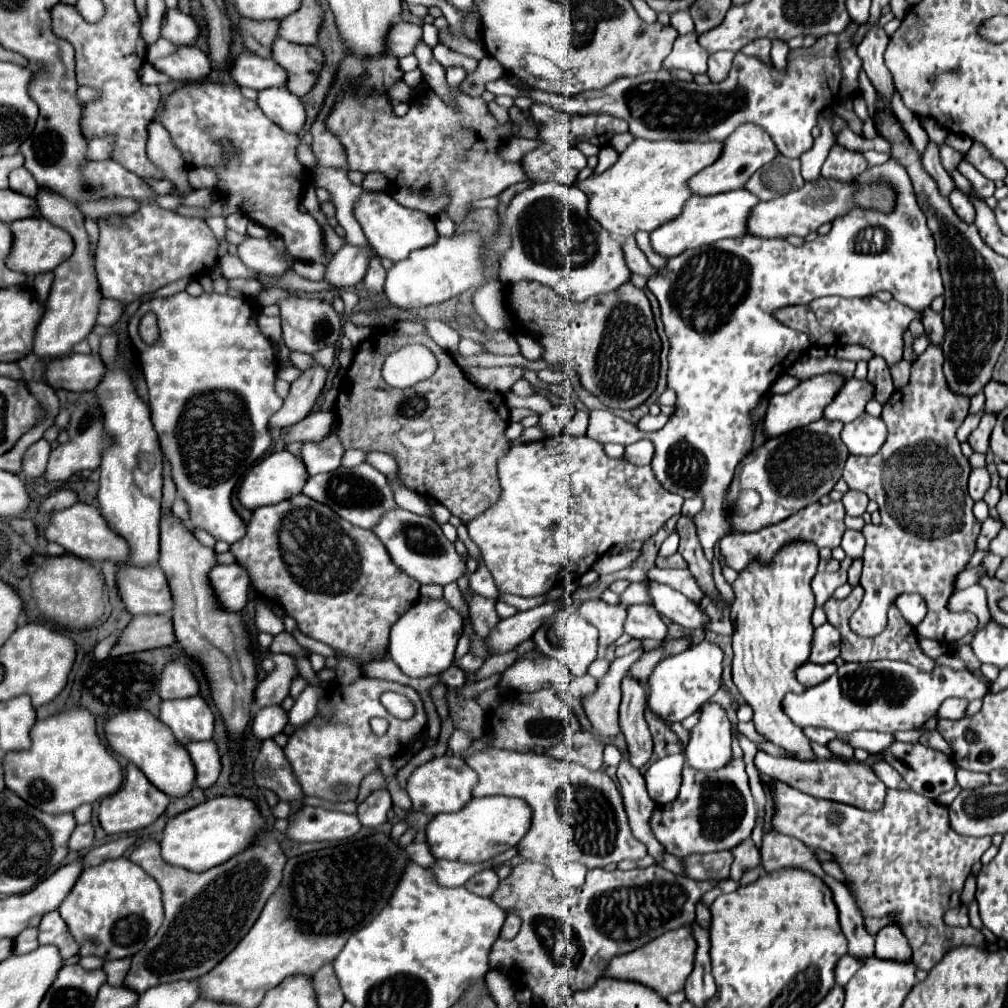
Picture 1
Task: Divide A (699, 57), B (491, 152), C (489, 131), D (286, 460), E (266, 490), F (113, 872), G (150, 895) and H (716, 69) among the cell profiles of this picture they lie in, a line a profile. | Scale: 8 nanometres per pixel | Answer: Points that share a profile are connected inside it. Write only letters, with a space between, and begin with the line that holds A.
A
B C
D E
F G
H

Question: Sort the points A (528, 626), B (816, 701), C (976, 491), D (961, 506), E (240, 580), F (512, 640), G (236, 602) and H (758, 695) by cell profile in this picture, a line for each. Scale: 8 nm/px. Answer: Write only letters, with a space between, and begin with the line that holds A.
A F
B
C
D
E G
H

